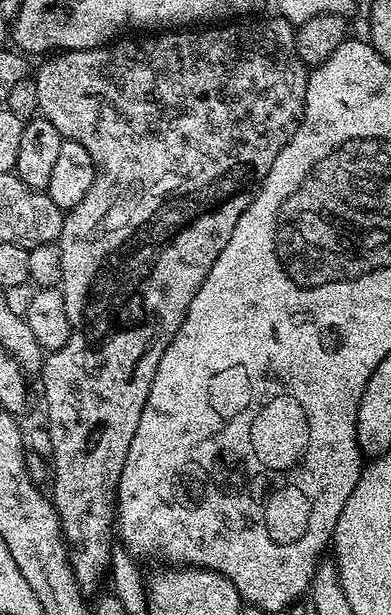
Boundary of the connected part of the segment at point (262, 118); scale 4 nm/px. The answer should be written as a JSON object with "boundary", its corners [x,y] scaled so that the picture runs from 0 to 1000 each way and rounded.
{"boundary":[[[696,26],[678,28],[670,34],[575,37],[563,44],[514,44],[501,50],[412,50],[399,57],[353,59],[361,60],[353,67],[302,63],[248,80],[169,80],[118,91],[107,98],[115,101],[97,112],[92,107],[102,189],[141,200],[151,220],[166,228],[207,234],[223,252],[233,252],[233,265],[243,265],[243,291],[233,298],[233,311],[212,317],[212,325],[189,340],[166,346],[151,393],[159,418],[151,468],[171,493],[182,545],[171,545],[171,558],[161,558],[161,564],[128,572],[113,582],[100,602],[105,633],[115,637],[115,678],[125,683],[115,685],[136,730],[130,813],[156,852],[156,876],[174,894],[176,920],[187,925],[199,953],[248,951],[266,938],[271,943],[279,932],[279,911],[294,891],[294,797],[320,758],[325,733],[335,733],[335,714],[345,714],[345,694],[355,694],[355,675],[366,675],[366,662],[376,655],[407,584],[417,584],[417,571],[427,571],[437,551],[448,551],[488,499],[488,486],[499,486],[550,421],[560,421],[560,408],[581,402],[581,389],[591,389],[591,376],[601,376],[611,350],[621,350],[627,338],[647,328],[650,309],[668,299],[683,278],[693,278],[703,252],[724,246],[770,198],[793,114],[760,88],[752,42],[724,26]]]}

